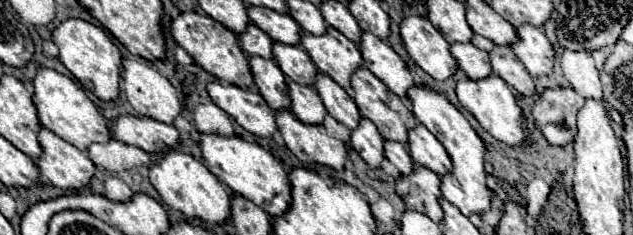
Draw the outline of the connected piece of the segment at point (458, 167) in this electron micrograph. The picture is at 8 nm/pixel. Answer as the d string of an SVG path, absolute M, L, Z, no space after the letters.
M413 86L409 88L409 102L413 104L413 114L417 120L427 126L427 130L445 146L453 160L453 170L441 178L441 192L445 200L455 204L465 216L471 214L485 214L491 208L493 190L487 186L487 172L485 172L485 142L477 136L471 128L467 118L441 94L427 86Z

